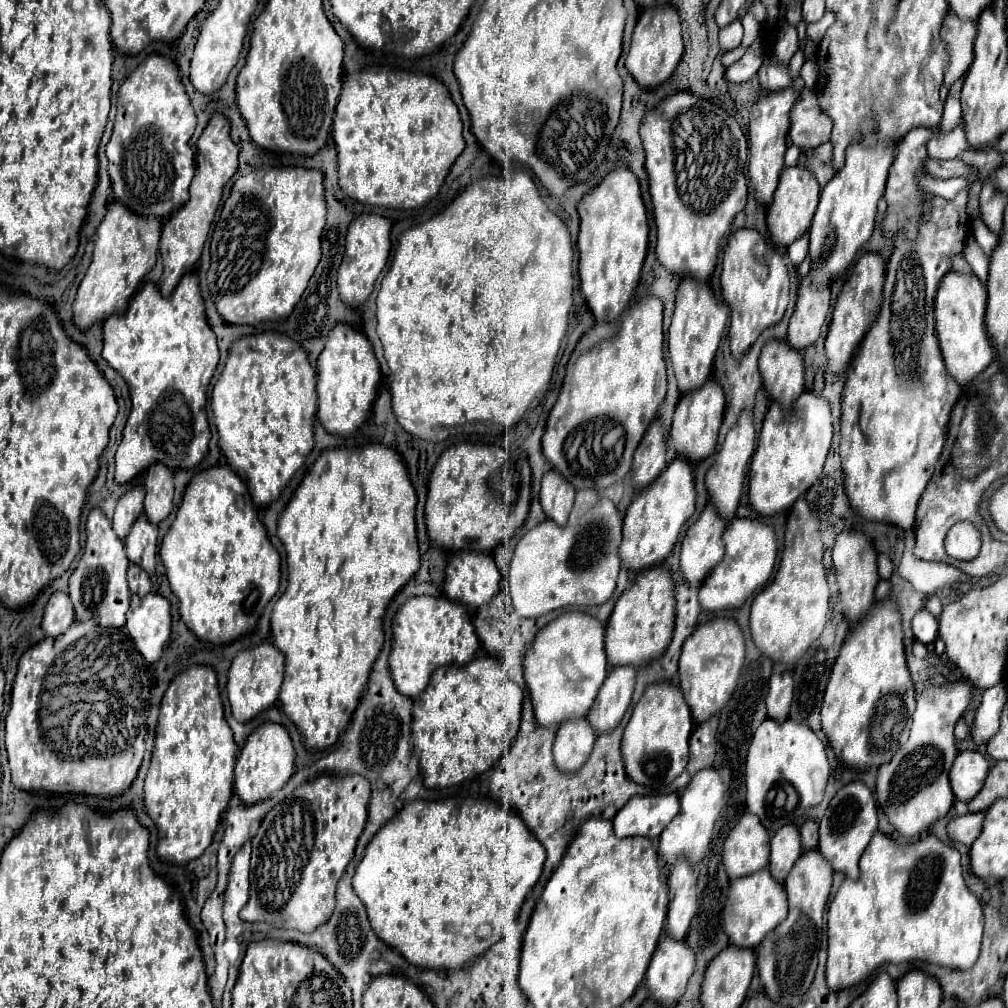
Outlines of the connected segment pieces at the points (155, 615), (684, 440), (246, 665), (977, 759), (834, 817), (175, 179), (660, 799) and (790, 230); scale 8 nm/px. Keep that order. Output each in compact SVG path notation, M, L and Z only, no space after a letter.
M147 593L145 597L133 595L131 603L129 603L129 611L127 611L127 621L125 621L125 629L129 633L129 637L133 639L135 647L139 649L139 653L145 657L147 663L155 663L161 653L163 647L169 641L171 635L171 605L165 597L161 597L159 593Z
M713 377L707 379L707 383L699 387L699 391L691 391L691 395L683 395L677 403L673 425L671 425L671 443L677 455L687 457L689 461L701 461L709 457L717 445L723 409L725 409L725 395L723 395L721 385Z
M263 641L255 647L249 647L247 651L239 651L235 655L231 671L229 671L227 693L229 693L233 717L237 721L245 723L277 701L279 687L283 683L283 667L285 667L285 655L271 641Z
M977 751L959 753L949 773L955 799L969 803L983 787L987 773L989 773L989 763L981 753Z
M853 781L839 789L831 799L821 823L819 823L819 851L831 863L833 871L845 873L849 879L859 877L859 857L869 845L871 835L877 831L877 807L873 793L861 781Z
M151 53L137 69L123 81L117 95L117 119L111 141L107 143L109 157L109 177L113 183L113 193L119 203L133 209L139 215L155 215L159 219L167 217L171 211L187 201L189 185L195 177L195 153L189 139L195 131L197 117L189 95L179 77L179 67L165 55Z
M673 791L659 795L635 795L613 817L613 831L619 839L633 835L657 839L677 813L679 797Z
M785 167L781 171L781 183L775 191L775 199L767 207L767 229L775 245L789 245L809 229L819 203L819 191L821 187L805 167Z

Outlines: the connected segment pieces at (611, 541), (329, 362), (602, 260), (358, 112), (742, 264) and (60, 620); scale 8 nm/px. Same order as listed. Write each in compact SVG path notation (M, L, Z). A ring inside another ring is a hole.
M577 489L567 525L559 527L551 519L545 519L515 545L509 569L515 613L537 619L561 607L603 605L613 595L619 575L617 549L621 543L621 525L623 519L609 499L601 497L595 489Z
M335 323L317 359L317 415L329 433L353 435L371 413L379 383L379 363L369 339L347 323Z
M617 161L599 181L599 185L583 195L577 205L577 213L581 293L597 321L613 323L627 307L647 255L649 225L637 177L625 163Z
M376 65L345 75L331 131L339 153L339 187L345 195L365 205L417 209L439 193L451 165L461 155L465 147L461 127L459 109L447 87L431 75Z
M739 229L729 235L721 267L721 293L731 309L729 347L733 357L739 359L763 329L781 321L789 305L789 275L783 257L753 229Z
M53 591L43 611L43 631L49 637L59 637L75 621L71 599L65 591Z

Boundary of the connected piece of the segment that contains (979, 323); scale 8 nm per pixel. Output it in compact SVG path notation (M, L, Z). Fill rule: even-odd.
M949 271L935 295L935 333L941 347L941 355L947 371L959 385L971 383L977 375L981 375L991 361L995 359L995 349L985 331L985 285L973 275L959 275Z

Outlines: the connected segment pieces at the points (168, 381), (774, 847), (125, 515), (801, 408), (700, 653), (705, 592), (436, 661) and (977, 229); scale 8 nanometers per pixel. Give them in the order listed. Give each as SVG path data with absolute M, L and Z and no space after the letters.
M193 271L187 273L179 281L175 293L171 293L169 297L163 297L155 283L143 283L143 287L131 297L123 313L109 315L103 321L103 341L103 359L127 381L133 403L123 439L115 453L115 481L127 483L155 461L165 463L171 471L195 467L207 455L207 445L211 439L205 405L207 387L219 363L217 337L207 323L197 275Z
M795 825L781 827L773 839L771 839L771 857L769 857L769 869L771 875L783 883L791 867L801 855L801 839L799 839L799 829Z
M133 485L127 493L121 495L115 507L113 515L113 529L115 533L125 539L129 533L131 523L143 513L143 499L145 499L145 489L143 485Z
M805 391L787 413L779 403L771 403L749 467L749 501L753 509L761 515L789 511L797 497L801 497L821 475L831 437L831 411L823 397Z
M717 617L707 623L697 625L687 643L683 643L683 651L679 657L679 679L681 691L691 707L695 721L707 721L713 713L717 713L731 697L741 667L745 661L745 639L731 617Z
M733 519L729 521L725 533L725 557L723 561L709 571L703 585L699 587L699 603L705 611L721 611L721 609L737 609L751 597L759 587L763 587L777 559L777 539L773 527L757 521L757 519Z
M423 595L407 599L395 613L391 631L391 677L397 691L403 691L403 695L409 695L413 699L427 687L433 669L437 669L439 665L467 665L479 649L471 613L461 603L455 603L447 597Z
M977 219L977 221L973 223L973 235L975 235L977 243L981 243L981 247L983 247L985 251L991 251L991 249L995 247L997 235L995 235L995 233L991 233L991 231L983 225L983 221L981 221L981 219Z

